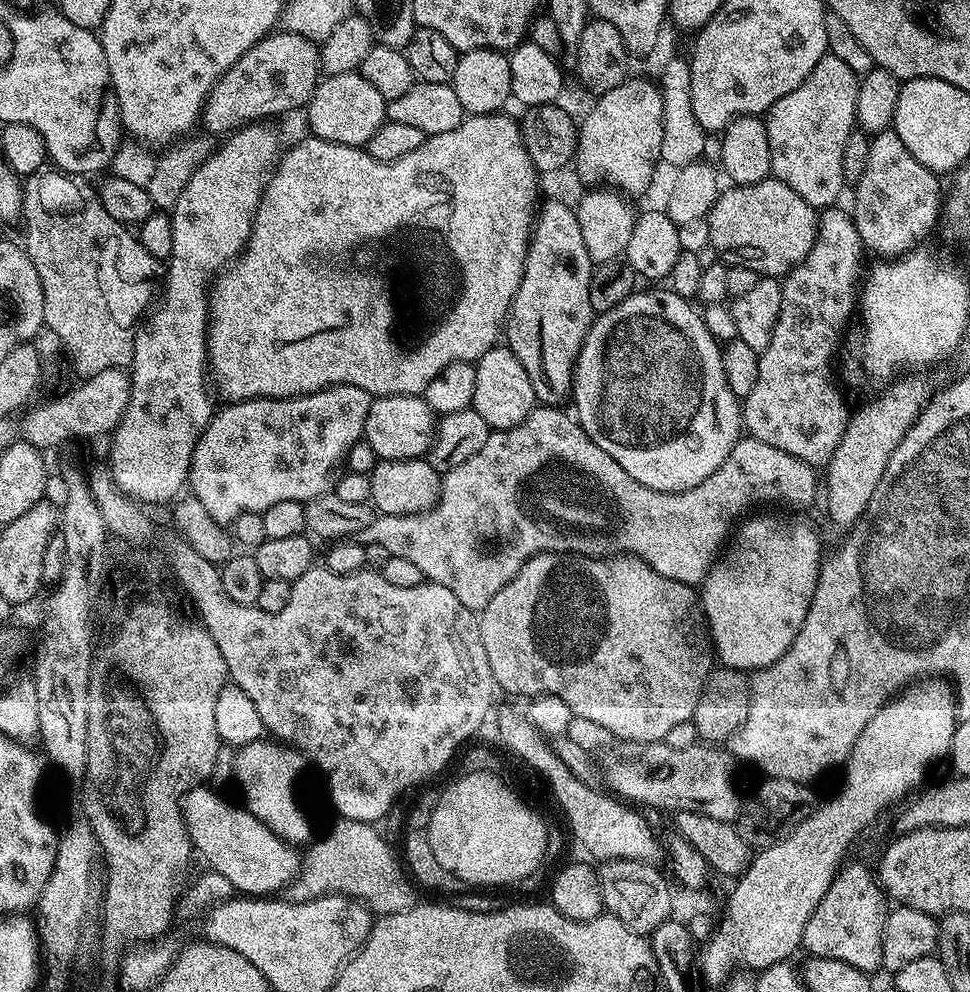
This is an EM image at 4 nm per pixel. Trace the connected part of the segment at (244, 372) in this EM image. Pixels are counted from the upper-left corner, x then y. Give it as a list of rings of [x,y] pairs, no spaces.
[[[489,114],[486,116],[469,115],[454,130],[446,130],[446,134],[434,134],[425,138],[422,146],[406,158],[398,158],[398,162],[386,162],[380,164],[360,146],[351,144],[335,144],[329,140],[320,140],[314,135],[309,135],[308,140],[300,140],[292,149],[285,151],[276,165],[276,171],[268,177],[268,185],[260,199],[260,205],[256,211],[256,221],[252,223],[252,237],[248,239],[248,247],[235,261],[236,268],[229,267],[224,277],[221,275],[218,280],[218,287],[210,296],[210,323],[208,326],[208,355],[210,357],[210,368],[220,375],[220,388],[228,395],[229,401],[237,400],[258,400],[261,398],[291,398],[293,396],[306,396],[310,392],[321,392],[323,388],[330,388],[333,384],[349,384],[366,390],[369,396],[379,398],[382,396],[418,396],[430,386],[430,382],[442,370],[446,370],[448,364],[459,364],[461,362],[475,362],[482,354],[489,352],[491,348],[497,347],[499,338],[502,336],[502,329],[508,319],[508,313],[512,311],[512,300],[516,297],[518,286],[524,277],[524,259],[528,253],[528,242],[530,229],[534,223],[534,209],[537,207],[536,200],[536,179],[538,173],[534,162],[530,162],[530,154],[526,154],[526,146],[522,142],[519,123],[505,114]]]

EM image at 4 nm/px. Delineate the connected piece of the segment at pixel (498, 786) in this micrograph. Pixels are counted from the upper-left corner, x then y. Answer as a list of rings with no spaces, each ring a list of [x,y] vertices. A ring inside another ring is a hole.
[[[466,773],[457,775],[457,780],[445,790],[439,793],[436,805],[433,810],[433,817],[430,818],[427,834],[430,838],[430,847],[434,849],[434,854],[438,857],[438,862],[442,862],[442,866],[446,866],[446,870],[450,870],[450,874],[454,874],[465,885],[468,884],[512,884],[515,880],[524,880],[540,863],[544,860],[544,851],[548,848],[548,832],[544,829],[544,824],[540,821],[540,816],[536,812],[531,812],[506,785],[499,779],[497,773]]]

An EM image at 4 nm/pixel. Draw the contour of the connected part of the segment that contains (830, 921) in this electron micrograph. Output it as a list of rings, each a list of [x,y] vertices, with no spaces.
[[[847,863],[837,871],[822,902],[818,902],[814,914],[810,914],[810,922],[806,922],[804,931],[803,951],[808,956],[834,958],[863,972],[875,974],[882,968],[882,930],[889,911],[886,893],[873,869],[871,872],[860,864]]]

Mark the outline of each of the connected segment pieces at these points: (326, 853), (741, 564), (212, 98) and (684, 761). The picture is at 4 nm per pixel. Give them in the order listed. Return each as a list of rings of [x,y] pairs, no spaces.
[[[343,818],[337,819],[335,822],[337,824],[320,841],[317,839],[311,845],[313,848],[308,853],[306,851],[303,853],[302,871],[298,877],[298,885],[300,884],[301,890],[305,892],[303,895],[308,898],[329,894],[351,896],[367,904],[373,913],[385,916],[402,914],[413,908],[418,902],[417,889],[414,887],[409,873],[402,867],[397,853],[396,856],[392,853],[391,846],[375,832],[377,829],[371,824],[363,824]]]
[[[755,516],[745,519],[739,525],[731,541],[732,549],[730,544],[727,551],[712,565],[702,585],[702,611],[715,659],[723,667],[739,668],[745,674],[770,666],[786,654],[798,630],[802,630],[802,622],[806,622],[822,567],[820,536],[810,525],[787,524],[772,516]]]
[[[287,30],[273,31],[250,50],[246,50],[246,54],[242,54],[242,58],[238,58],[238,62],[234,62],[234,66],[230,66],[230,70],[226,70],[224,77],[212,88],[212,93],[204,104],[202,124],[212,132],[231,134],[246,124],[268,118],[264,116],[280,116],[283,112],[294,111],[295,108],[307,109],[321,79],[320,49],[317,41],[307,40],[302,34],[294,34]]]
[[[655,740],[645,744],[624,742],[619,748],[620,752],[613,751],[607,757],[609,760],[603,761],[602,780],[613,788],[611,791],[621,801],[661,808],[669,814],[697,812],[706,818],[739,821],[740,792],[736,789],[738,761],[727,747],[698,742],[686,750],[674,750]]]

